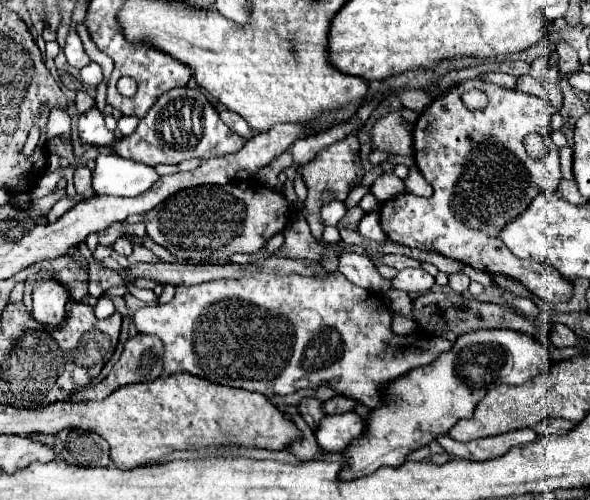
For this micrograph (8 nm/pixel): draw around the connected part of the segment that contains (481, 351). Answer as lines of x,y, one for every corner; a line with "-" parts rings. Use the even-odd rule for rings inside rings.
479,330
473,334
463,334
451,348
451,352
441,354
441,358
435,364
415,368
399,382
391,382
385,390
385,400
381,408
371,410
369,414
369,430
365,436
359,438
347,452
347,466
339,474
339,478
351,480
361,478
367,474
373,474
381,466
401,466
409,452
427,446
431,440
435,440
441,434
447,434
461,418
471,418
477,402
487,394
487,390
499,384
523,384
529,378
549,370
549,350
537,342
535,338
515,332
515,330

